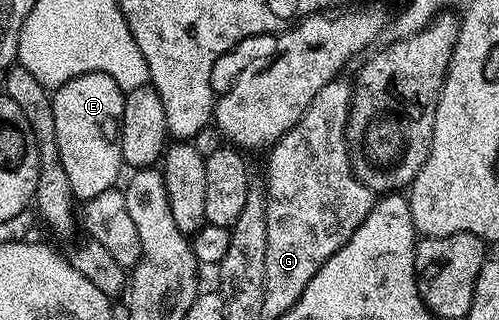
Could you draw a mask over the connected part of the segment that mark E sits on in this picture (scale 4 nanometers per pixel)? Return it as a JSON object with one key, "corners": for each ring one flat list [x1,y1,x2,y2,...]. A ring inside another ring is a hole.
{"corners":[[102,72,83,74,66,84,55,87,52,94,52,107,54,108,56,143,58,152,62,156,62,168,66,168,66,176,70,180,73,195,77,199,93,198,117,185,116,177,124,166,120,143,120,117,124,107,124,96,125,91,120,90,118,84,114,84,114,80]]}

